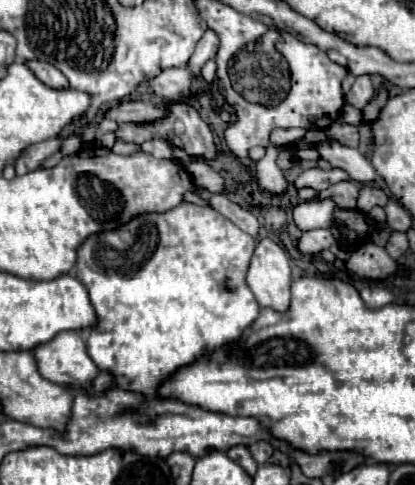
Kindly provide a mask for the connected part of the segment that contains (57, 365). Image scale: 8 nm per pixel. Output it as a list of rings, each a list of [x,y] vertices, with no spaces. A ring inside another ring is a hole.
[[[76,330],[56,334],[50,342],[36,346],[32,354],[38,372],[54,384],[86,388],[98,376],[98,368],[90,360],[86,344]]]

